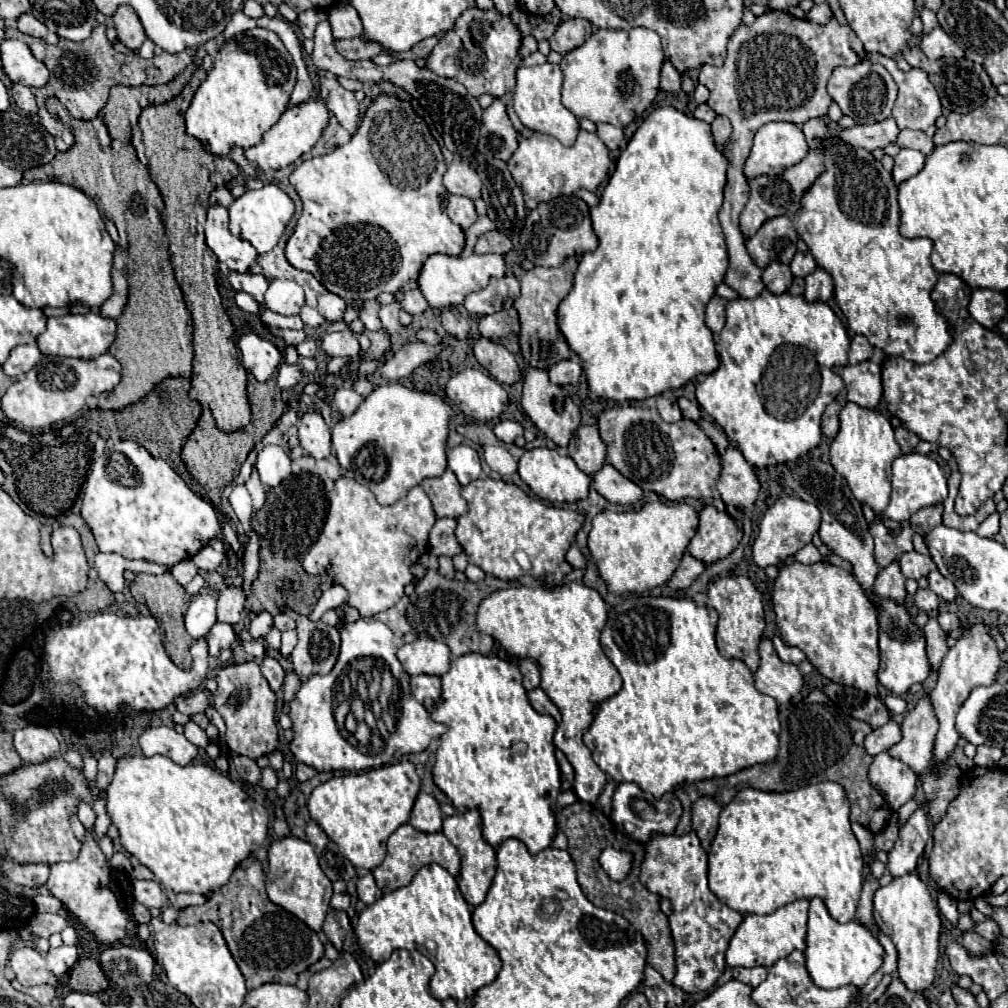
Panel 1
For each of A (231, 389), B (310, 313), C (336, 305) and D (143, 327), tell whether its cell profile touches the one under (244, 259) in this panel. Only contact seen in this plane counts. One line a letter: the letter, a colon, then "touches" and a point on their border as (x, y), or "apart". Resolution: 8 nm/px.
A: touches (205, 237)
B: apart
C: apart
D: apart

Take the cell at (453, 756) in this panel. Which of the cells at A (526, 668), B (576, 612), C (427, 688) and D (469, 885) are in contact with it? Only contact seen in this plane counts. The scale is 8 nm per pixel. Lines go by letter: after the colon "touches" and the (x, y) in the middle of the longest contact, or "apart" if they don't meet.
A: touches (520, 673)
B: touches (553, 736)
C: touches (440, 694)
D: touches (481, 825)

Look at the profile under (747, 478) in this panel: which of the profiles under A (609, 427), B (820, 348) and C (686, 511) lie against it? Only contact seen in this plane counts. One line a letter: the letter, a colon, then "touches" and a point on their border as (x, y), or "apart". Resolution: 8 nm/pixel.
A: touches (719, 477)
B: touches (742, 455)
C: apart

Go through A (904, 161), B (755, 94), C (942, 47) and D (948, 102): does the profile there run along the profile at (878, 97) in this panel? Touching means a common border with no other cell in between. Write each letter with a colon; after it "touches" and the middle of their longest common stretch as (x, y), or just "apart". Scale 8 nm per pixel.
A: apart
B: touches (832, 72)
C: apart
D: apart

